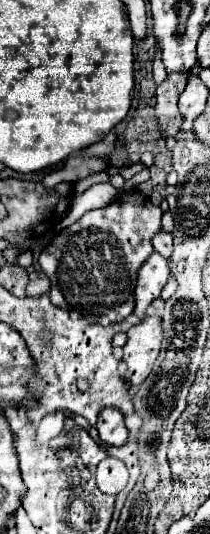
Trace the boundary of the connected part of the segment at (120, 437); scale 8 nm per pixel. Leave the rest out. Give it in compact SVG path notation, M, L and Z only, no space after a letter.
M105 407L97 417L99 439L107 445L123 445L127 441L127 427L123 423L123 415L119 409Z

